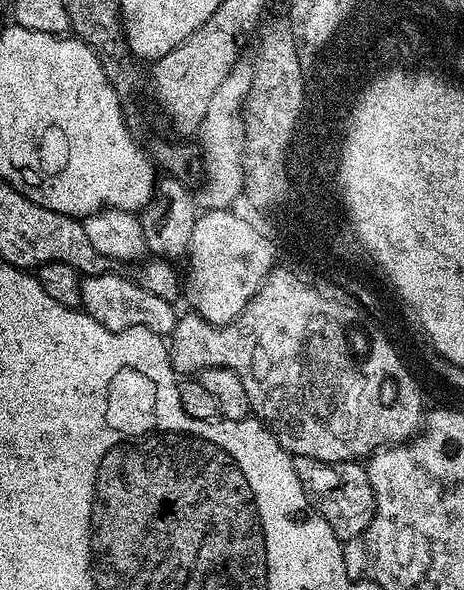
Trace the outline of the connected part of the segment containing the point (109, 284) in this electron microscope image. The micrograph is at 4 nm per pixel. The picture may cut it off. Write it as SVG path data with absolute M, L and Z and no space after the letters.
M112 272L89 274L83 278L81 284L81 306L90 318L97 320L105 328L121 333L125 328L144 326L153 332L170 336L175 330L177 313L175 306L166 302L161 296L153 296L145 288L139 286L138 281L121 278Z

